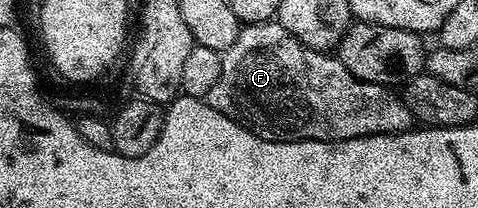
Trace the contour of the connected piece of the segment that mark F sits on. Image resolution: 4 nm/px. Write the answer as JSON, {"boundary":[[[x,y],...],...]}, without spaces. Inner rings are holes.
{"boundary":[[[278,20],[261,21],[258,23],[247,23],[240,28],[237,39],[233,47],[229,47],[227,52],[222,54],[221,79],[213,83],[213,91],[206,95],[207,104],[213,106],[221,115],[229,115],[241,127],[245,127],[253,135],[257,135],[263,141],[344,141],[345,139],[357,139],[358,137],[368,137],[369,135],[381,135],[382,133],[403,133],[406,129],[412,128],[413,118],[409,107],[405,107],[402,96],[398,92],[392,91],[388,86],[378,85],[362,81],[352,75],[344,65],[339,62],[338,56],[321,49],[311,49],[305,43],[298,41],[285,27],[279,24]]]}

